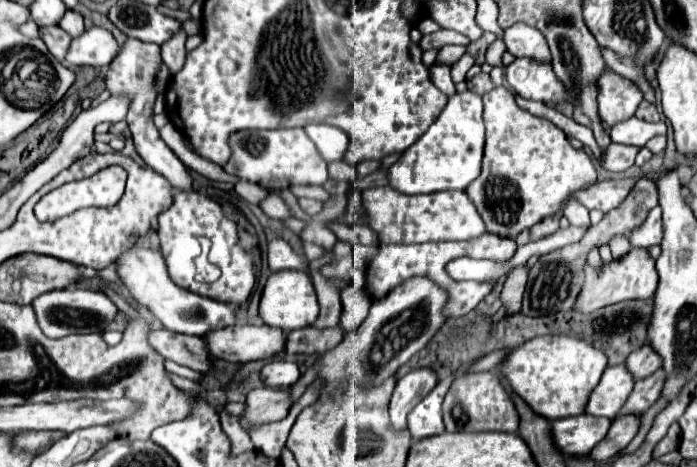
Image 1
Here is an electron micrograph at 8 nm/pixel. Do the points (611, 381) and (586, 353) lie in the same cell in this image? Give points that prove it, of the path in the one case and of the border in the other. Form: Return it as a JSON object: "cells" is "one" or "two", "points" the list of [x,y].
{"cells":"two","points":[[585,413],[589,397],[592,395],[592,392],[596,389],[596,386],[600,383],[604,370],[606,370],[606,368],[609,365]]}

